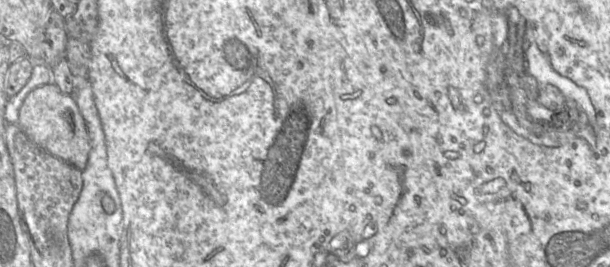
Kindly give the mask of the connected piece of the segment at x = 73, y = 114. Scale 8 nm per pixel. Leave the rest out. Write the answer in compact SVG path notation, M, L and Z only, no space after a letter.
M54 83L33 89L23 101L18 125L38 147L82 171L90 153L90 138L74 96L62 93Z

